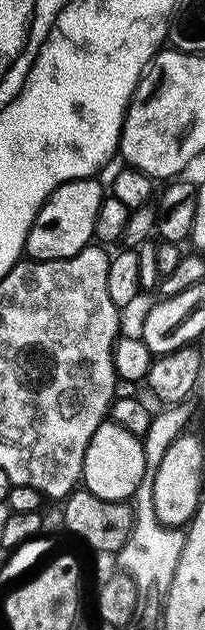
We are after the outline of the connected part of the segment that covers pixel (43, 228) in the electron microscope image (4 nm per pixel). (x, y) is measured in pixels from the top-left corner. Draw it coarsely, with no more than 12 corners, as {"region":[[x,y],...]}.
{"region":[[65,184],[43,205],[25,251],[69,260],[96,241],[105,186]]}

